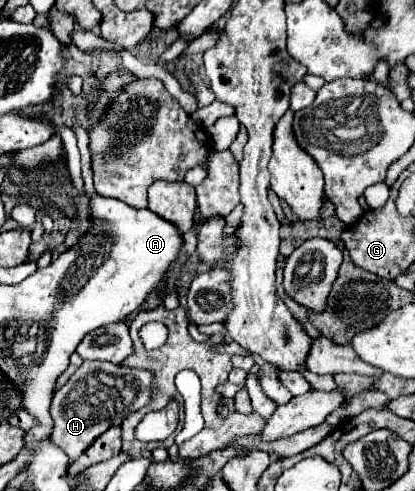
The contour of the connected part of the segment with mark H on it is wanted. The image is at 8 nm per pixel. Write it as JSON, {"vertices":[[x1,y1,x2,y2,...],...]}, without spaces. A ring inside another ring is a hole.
{"vertices":[[83,361,83,365,69,377,69,381,57,389,51,401,51,417,53,417,53,433,49,441,53,441,57,447,61,447,71,461,75,461,101,433,105,433,113,425,121,425,125,415,145,407,153,399,153,373,149,369,137,369,137,367,123,367,123,365,111,365,109,361]]}

